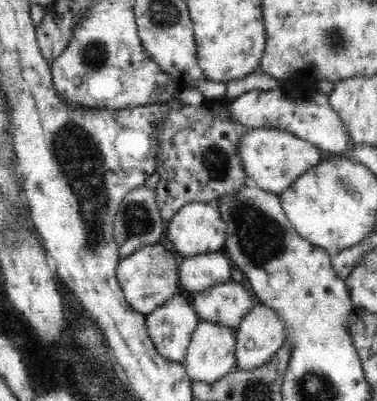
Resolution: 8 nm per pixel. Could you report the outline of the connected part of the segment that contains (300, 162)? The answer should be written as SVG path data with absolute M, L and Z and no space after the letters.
M251 128L241 136L238 154L246 177L265 191L280 194L309 167L321 161L320 149L315 145L298 139L292 133L278 129Z

